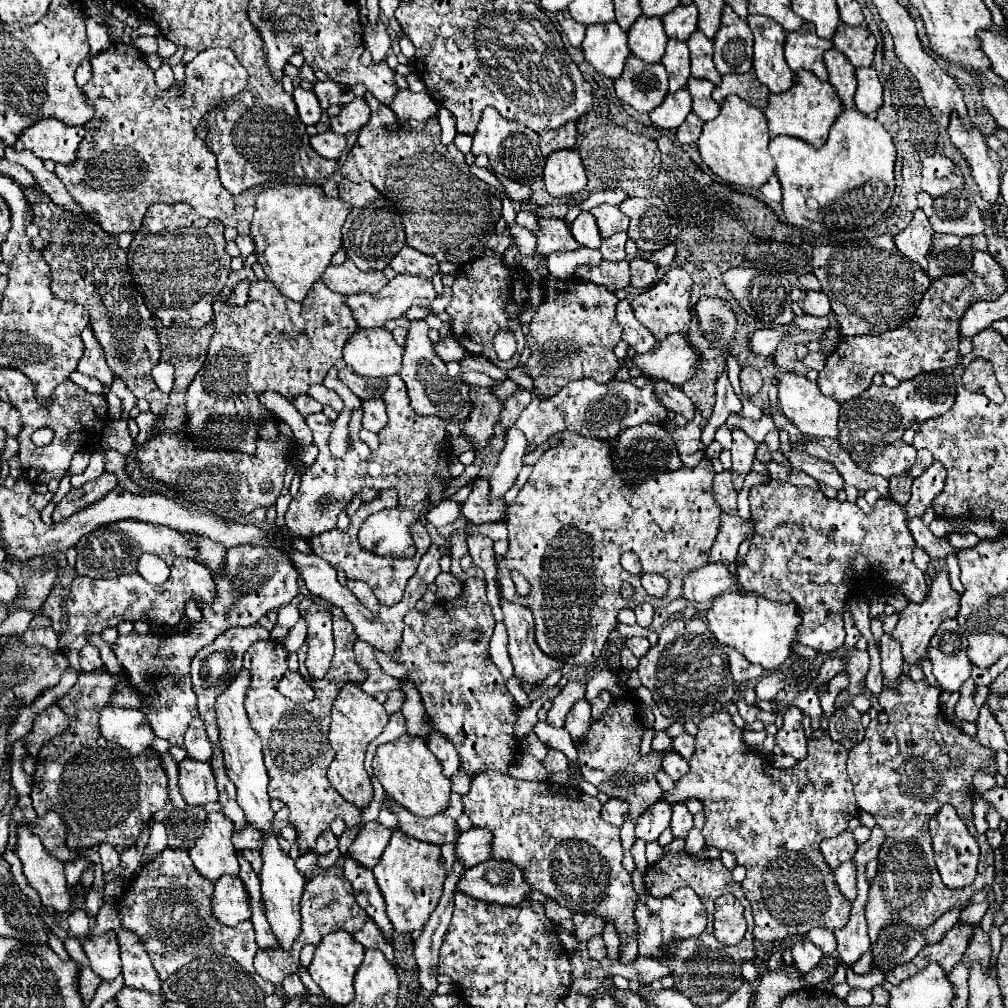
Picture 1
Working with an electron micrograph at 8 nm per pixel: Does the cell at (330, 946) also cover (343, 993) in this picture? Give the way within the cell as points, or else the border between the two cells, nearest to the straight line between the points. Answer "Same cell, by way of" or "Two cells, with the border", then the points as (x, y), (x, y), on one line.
Same cell, by way of (324, 952), (334, 966)

